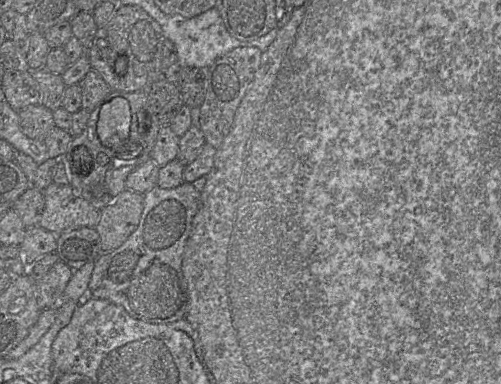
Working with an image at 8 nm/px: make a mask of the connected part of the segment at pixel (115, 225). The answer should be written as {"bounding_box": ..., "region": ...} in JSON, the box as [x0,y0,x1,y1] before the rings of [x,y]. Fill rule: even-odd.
{"bounding_box":[95,189,144,253],"region":[[[124,189],[100,210],[95,227],[100,238],[101,253],[121,246],[137,228],[144,208],[144,195]]]}

